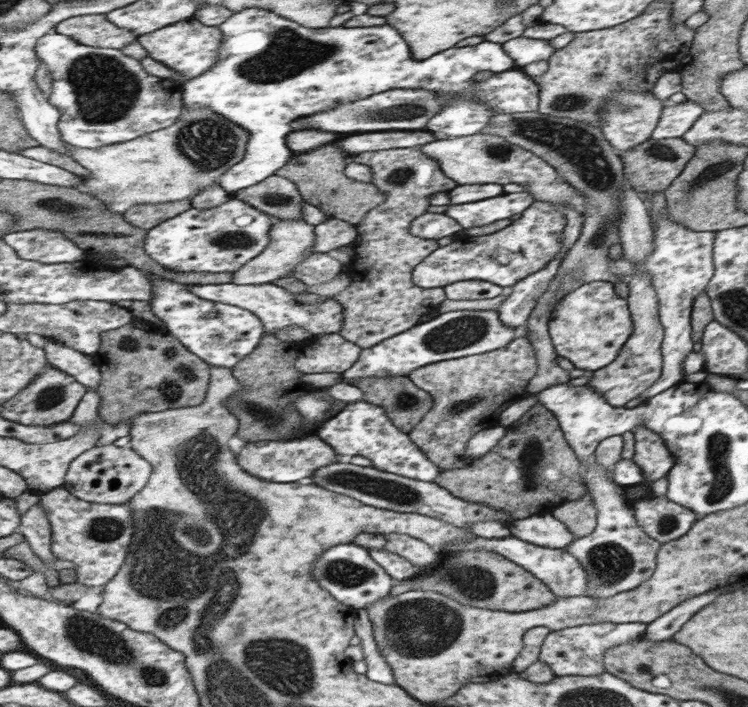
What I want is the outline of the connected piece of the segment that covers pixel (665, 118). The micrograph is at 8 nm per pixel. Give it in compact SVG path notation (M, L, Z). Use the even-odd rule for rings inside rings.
M692 100L665 107L657 128L653 130L652 140L682 138L684 133L693 128L703 112L704 107Z

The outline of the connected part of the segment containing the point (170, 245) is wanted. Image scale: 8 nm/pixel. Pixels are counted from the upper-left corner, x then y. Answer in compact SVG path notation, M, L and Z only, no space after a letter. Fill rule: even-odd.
M233 196L218 208L192 208L149 232L146 250L159 264L176 273L238 273L273 241L276 218Z

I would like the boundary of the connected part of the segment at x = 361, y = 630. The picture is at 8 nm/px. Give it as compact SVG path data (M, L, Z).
M359 609L358 617L356 617L355 621L357 622L357 635L360 638L362 651L364 651L364 661L368 665L366 676L370 680L379 683L396 684L391 666L384 660L384 656L380 654L376 644L373 636L373 625L368 618L368 611L366 609Z

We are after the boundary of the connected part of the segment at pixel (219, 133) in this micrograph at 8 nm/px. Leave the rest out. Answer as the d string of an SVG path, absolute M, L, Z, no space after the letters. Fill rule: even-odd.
M184 106L182 118L170 128L158 130L158 132L147 134L130 142L104 148L80 148L80 146L68 143L68 149L80 164L92 172L90 178L86 178L87 191L102 198L112 212L125 215L128 210L134 206L140 206L140 204L192 201L204 190L212 188L214 184L221 184L222 176L246 158L248 142L250 142L250 132L244 126L240 126L240 124L228 120L226 116L222 116L214 110L208 110L208 108L192 110L192 108Z

